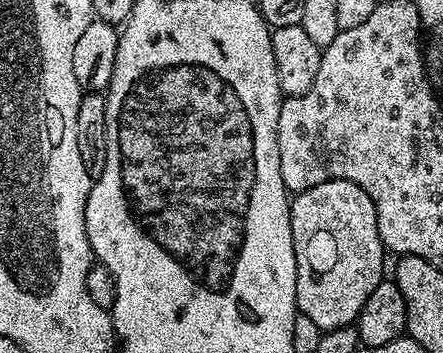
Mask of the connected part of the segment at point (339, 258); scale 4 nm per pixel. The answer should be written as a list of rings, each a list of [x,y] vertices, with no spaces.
[[[331,180],[305,192],[295,193],[290,200],[290,226],[296,259],[296,306],[299,315],[310,318],[321,330],[347,328],[366,306],[366,298],[385,279],[386,249],[378,234],[378,218],[370,194],[354,182]]]

